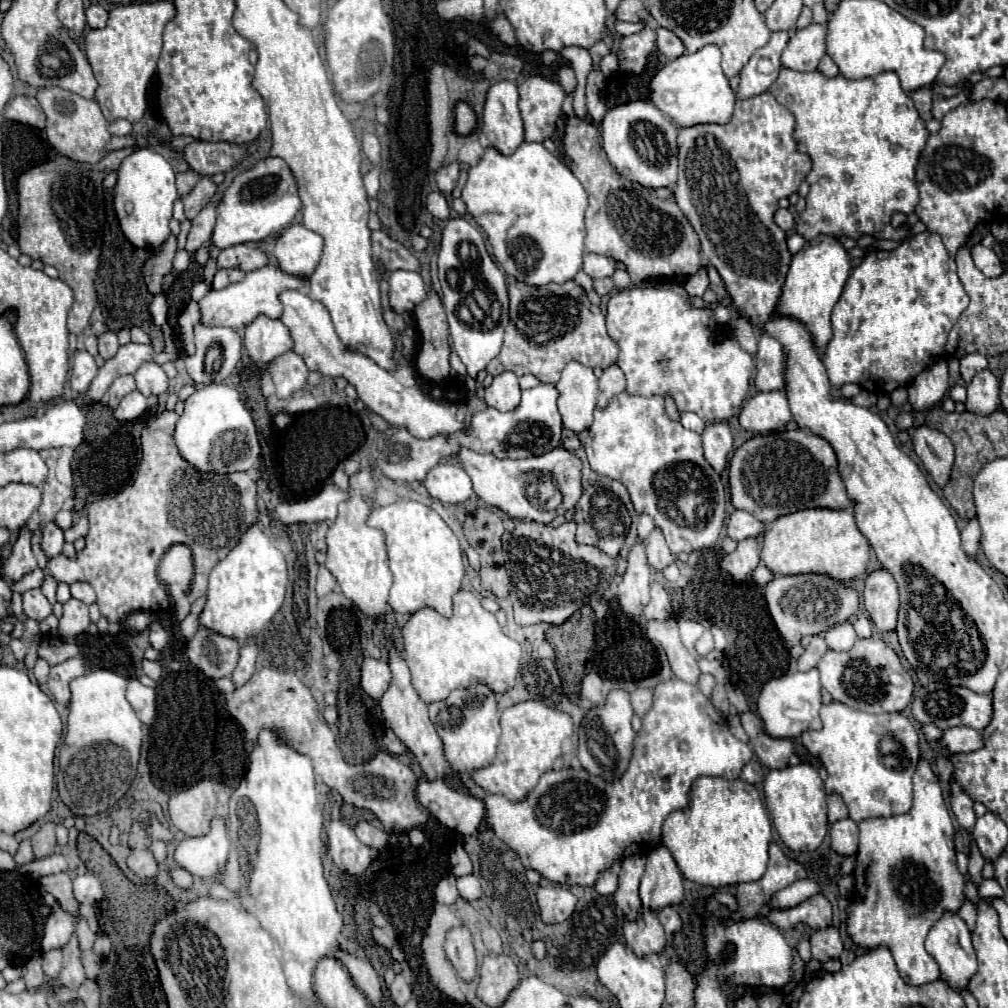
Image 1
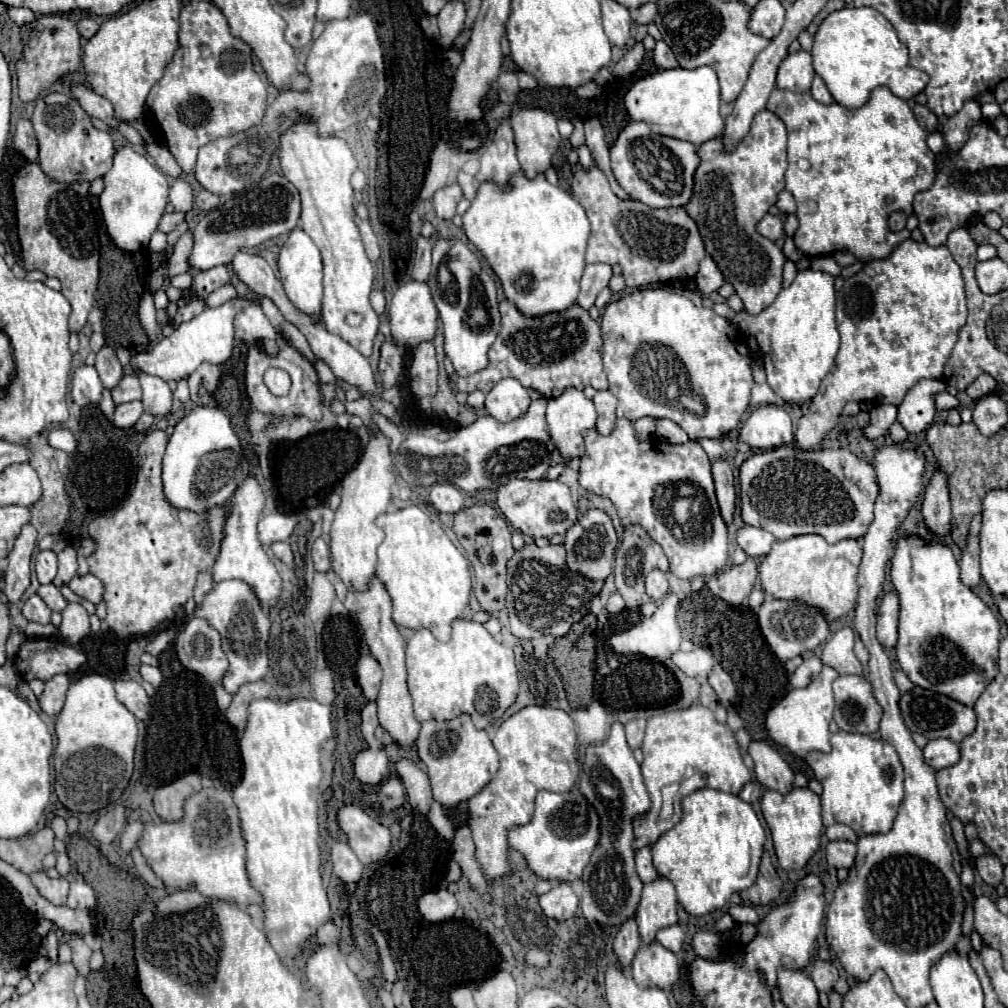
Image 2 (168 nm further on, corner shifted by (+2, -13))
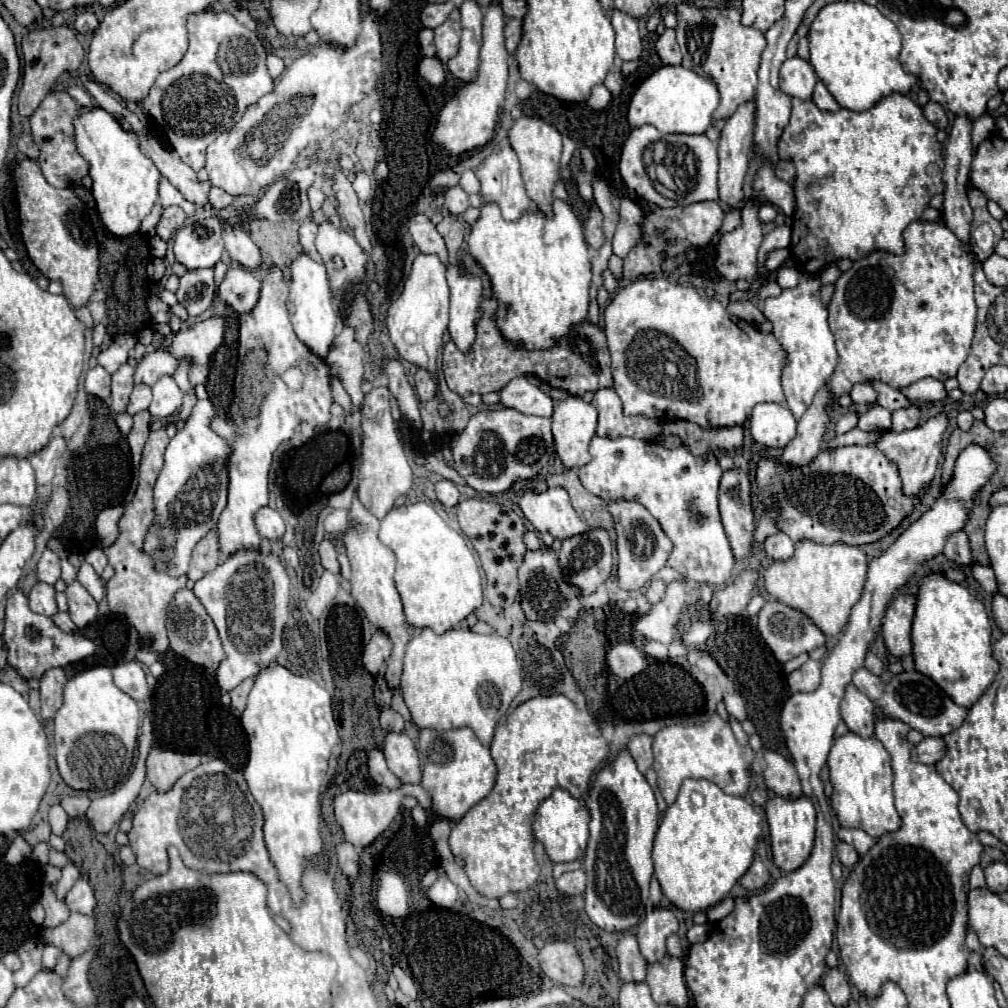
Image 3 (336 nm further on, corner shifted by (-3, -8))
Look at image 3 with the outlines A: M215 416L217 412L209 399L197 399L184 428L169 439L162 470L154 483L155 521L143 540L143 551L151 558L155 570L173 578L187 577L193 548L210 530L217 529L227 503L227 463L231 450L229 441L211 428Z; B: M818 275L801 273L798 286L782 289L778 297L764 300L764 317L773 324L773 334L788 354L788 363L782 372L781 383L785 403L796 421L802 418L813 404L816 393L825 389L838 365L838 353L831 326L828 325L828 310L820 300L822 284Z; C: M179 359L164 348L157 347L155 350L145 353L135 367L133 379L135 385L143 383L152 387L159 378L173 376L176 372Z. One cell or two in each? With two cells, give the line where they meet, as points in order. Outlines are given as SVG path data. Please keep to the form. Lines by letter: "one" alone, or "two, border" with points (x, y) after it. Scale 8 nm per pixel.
A: one
B: one
C: one

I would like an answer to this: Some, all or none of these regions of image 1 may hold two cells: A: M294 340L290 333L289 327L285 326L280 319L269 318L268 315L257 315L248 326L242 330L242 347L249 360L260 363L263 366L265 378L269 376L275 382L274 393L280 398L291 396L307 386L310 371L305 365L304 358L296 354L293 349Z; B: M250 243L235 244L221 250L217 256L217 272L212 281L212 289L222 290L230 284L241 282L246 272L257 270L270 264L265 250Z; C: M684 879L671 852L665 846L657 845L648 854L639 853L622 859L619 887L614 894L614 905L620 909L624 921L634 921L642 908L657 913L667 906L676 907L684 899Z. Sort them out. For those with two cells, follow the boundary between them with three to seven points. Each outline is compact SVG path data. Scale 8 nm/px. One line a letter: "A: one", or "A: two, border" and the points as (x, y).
A: two, border (291, 350), (288, 349), (261, 364)
B: two, border (218, 269), (233, 267), (245, 272)
C: two, border (646, 855), (644, 870), (637, 887), (642, 907)

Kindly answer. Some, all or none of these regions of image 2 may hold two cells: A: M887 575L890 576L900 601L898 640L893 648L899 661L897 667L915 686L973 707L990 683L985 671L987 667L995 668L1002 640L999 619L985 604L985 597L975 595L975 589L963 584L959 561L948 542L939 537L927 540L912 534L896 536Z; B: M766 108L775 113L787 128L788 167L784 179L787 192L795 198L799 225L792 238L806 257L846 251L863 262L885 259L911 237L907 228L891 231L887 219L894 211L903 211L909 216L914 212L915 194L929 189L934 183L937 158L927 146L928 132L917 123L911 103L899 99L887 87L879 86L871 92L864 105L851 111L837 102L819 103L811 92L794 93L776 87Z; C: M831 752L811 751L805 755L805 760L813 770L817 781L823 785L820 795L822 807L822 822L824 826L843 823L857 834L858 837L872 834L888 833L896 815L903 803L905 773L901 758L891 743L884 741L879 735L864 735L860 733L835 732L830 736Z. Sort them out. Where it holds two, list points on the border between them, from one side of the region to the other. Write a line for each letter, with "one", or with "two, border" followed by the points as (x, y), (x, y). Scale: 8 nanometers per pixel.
A: one
B: one
C: one

